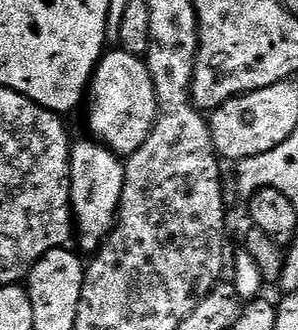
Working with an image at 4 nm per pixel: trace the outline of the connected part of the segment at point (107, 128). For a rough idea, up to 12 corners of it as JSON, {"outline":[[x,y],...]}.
{"outline":[[108,50],[89,84],[87,127],[120,157],[159,116],[140,56]]}

